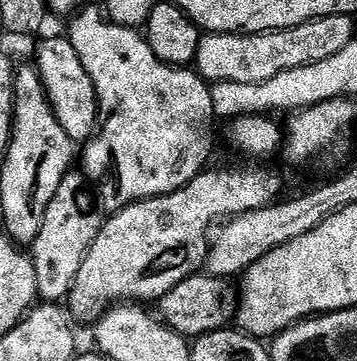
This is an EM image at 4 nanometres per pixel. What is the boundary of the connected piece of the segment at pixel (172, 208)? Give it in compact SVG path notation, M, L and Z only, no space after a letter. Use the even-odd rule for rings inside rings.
M225 169L209 172L201 172L195 179L191 179L191 183L165 197L134 201L102 224L95 243L91 243L91 251L83 259L83 267L79 267L79 275L67 298L67 312L74 322L96 322L97 318L118 303L160 302L161 297L171 291L171 287L183 283L183 279L193 276L204 266L205 260L209 258L209 242L214 226L247 211L272 205L282 196L281 177L269 169L245 169L242 173L237 169L230 173Z

